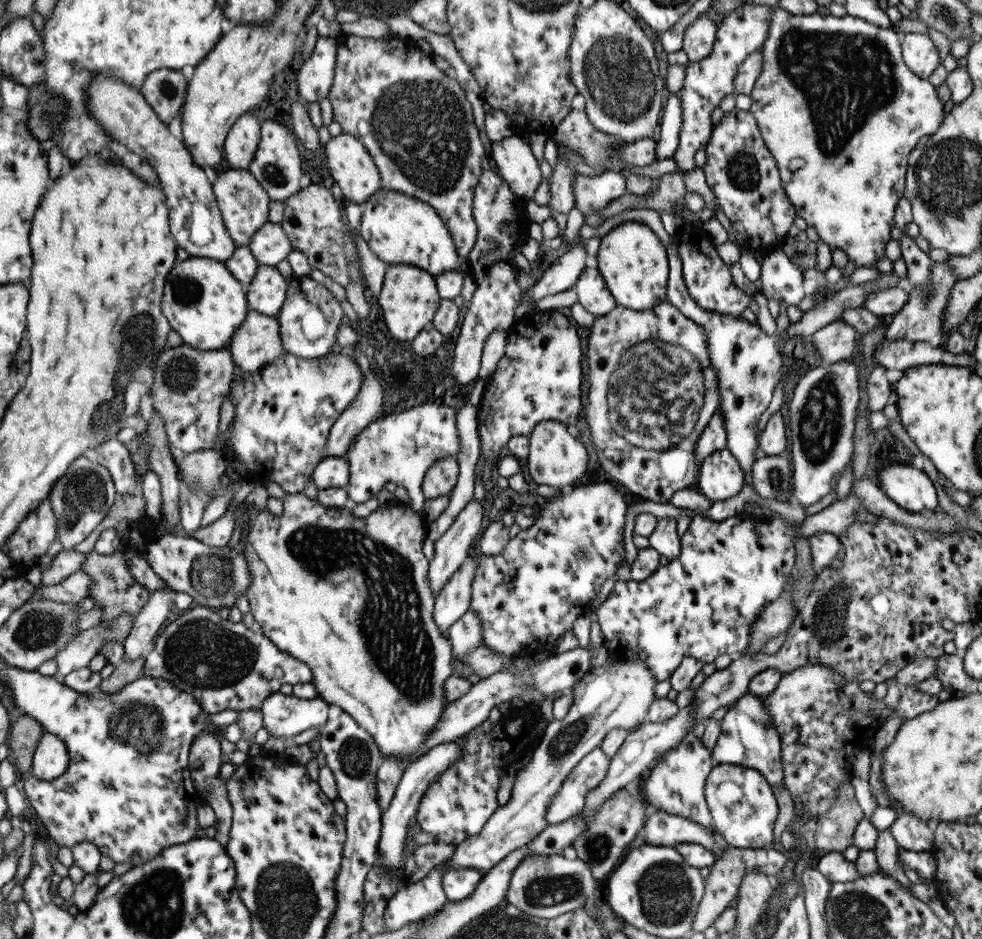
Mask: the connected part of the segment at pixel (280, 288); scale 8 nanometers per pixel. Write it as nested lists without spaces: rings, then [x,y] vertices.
[[[258,265],[253,278],[244,286],[249,310],[275,316],[286,297],[287,283],[275,267]]]

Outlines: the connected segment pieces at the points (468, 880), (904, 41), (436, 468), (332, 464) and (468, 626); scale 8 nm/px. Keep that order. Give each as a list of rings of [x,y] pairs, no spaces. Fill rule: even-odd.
[[[449,868],[449,872],[442,876],[442,889],[446,900],[458,901],[469,896],[483,873],[473,868]]]
[[[915,32],[901,34],[900,51],[905,66],[923,79],[927,79],[931,71],[941,63],[927,35]]]
[[[454,456],[438,458],[425,470],[420,489],[426,499],[439,495],[449,495],[455,486],[458,475],[458,462]]]
[[[323,457],[313,469],[310,478],[317,489],[339,488],[348,483],[348,462],[344,457]]]
[[[467,610],[447,629],[446,638],[451,646],[453,659],[469,656],[473,652],[473,648],[483,645],[481,621],[477,619],[477,613]]]

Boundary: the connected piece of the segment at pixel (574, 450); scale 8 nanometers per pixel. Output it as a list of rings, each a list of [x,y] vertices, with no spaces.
[[[541,421],[528,434],[527,474],[535,484],[568,489],[587,468],[587,453],[575,432],[557,421]]]

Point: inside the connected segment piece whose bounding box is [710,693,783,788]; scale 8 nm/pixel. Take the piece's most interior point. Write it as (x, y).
(747, 738)

